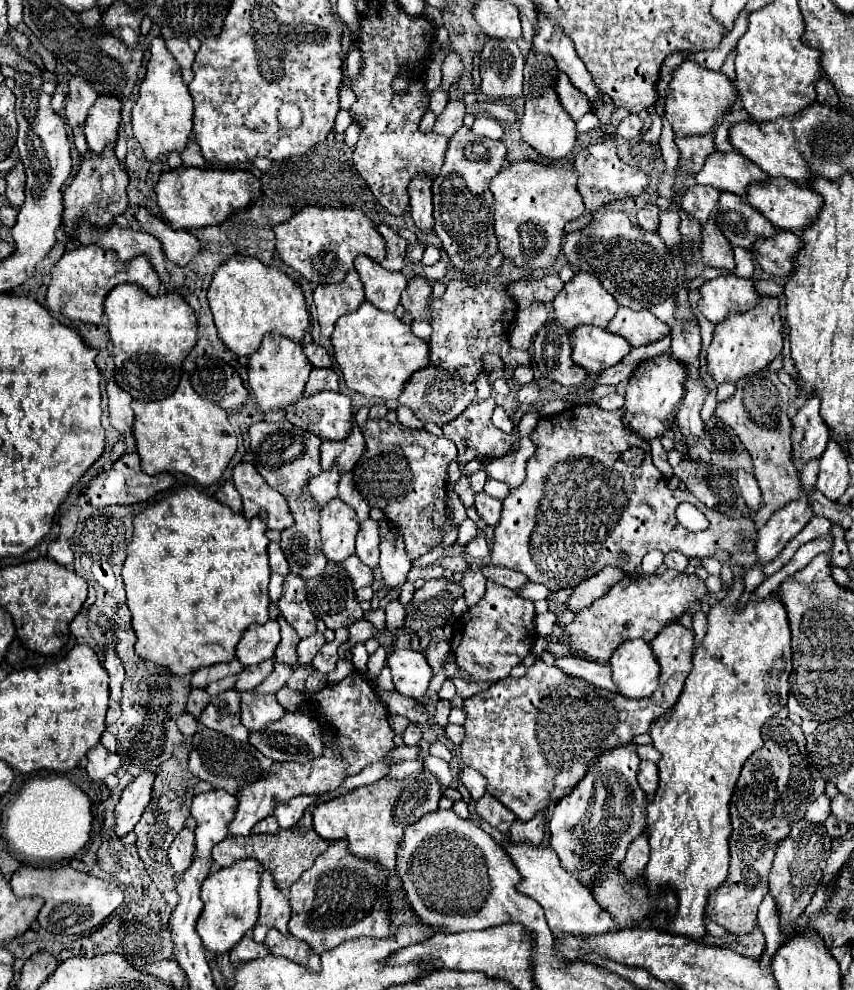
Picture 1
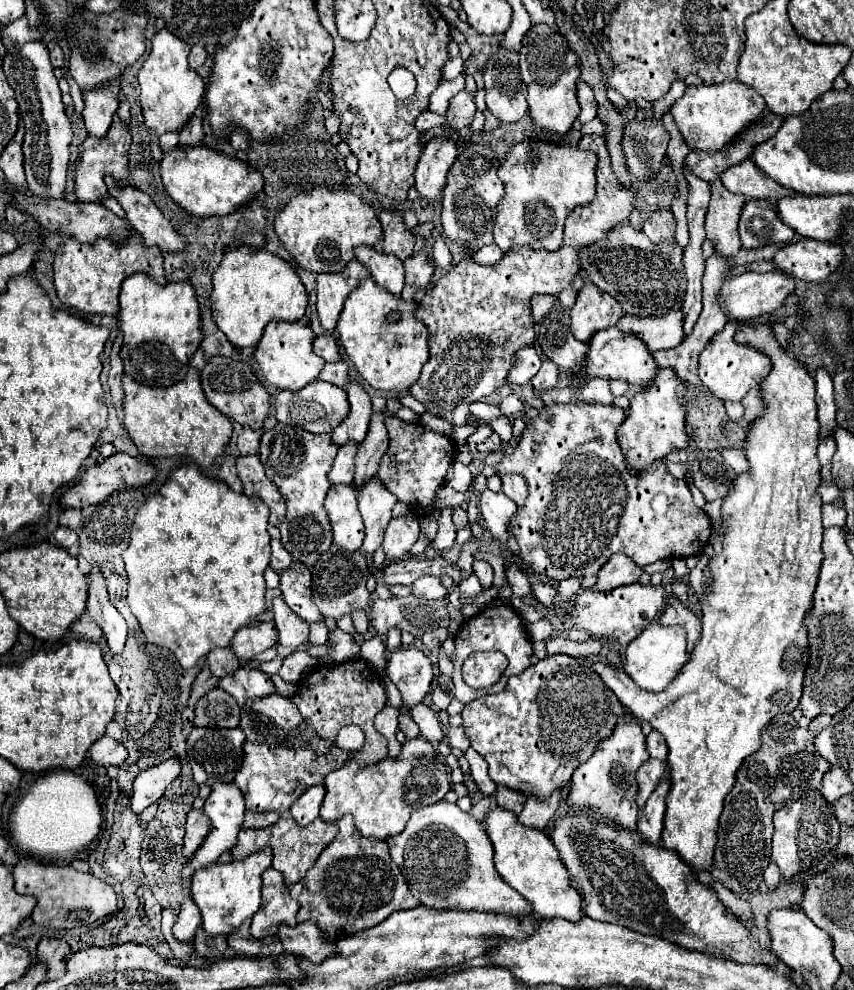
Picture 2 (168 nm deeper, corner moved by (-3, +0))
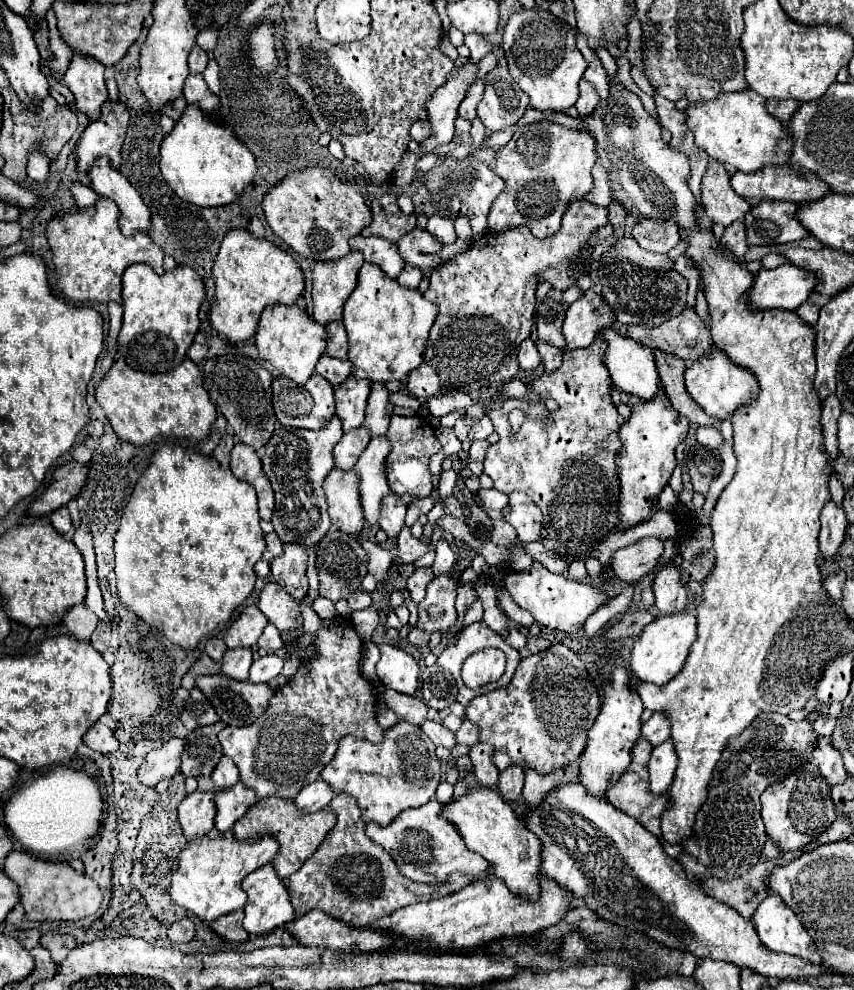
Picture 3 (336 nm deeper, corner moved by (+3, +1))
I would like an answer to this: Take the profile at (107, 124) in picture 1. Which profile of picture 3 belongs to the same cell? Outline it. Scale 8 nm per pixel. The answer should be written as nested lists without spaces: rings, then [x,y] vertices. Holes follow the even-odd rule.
[[[73,52],[71,64],[63,76],[65,86],[77,98],[77,110],[87,114],[91,120],[97,120],[101,104],[109,98],[103,78],[105,66],[87,54]]]

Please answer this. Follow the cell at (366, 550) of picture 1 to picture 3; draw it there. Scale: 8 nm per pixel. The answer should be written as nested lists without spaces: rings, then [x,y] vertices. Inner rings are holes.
[[[373,436],[365,452],[361,454],[355,472],[359,474],[359,492],[361,492],[361,504],[365,510],[365,520],[369,526],[377,528],[379,524],[379,506],[385,494],[389,494],[387,486],[387,456],[391,452],[391,442],[387,436]]]

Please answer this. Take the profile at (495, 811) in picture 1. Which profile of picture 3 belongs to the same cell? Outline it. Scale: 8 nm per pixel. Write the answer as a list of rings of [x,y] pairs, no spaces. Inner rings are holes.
[[[511,766],[511,768],[505,768],[501,772],[501,778],[499,778],[499,792],[503,796],[503,800],[507,802],[513,802],[521,796],[521,790],[523,790],[523,768],[517,768],[517,766]]]

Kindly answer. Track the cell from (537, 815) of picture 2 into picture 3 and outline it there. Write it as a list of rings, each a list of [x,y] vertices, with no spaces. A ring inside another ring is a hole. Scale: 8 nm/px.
[[[557,768],[551,774],[541,774],[537,770],[525,770],[525,786],[523,786],[523,800],[529,808],[541,804],[545,794],[561,784],[563,770]]]

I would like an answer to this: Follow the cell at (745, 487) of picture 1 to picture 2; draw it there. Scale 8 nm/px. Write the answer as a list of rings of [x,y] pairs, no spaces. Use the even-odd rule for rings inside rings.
[[[727,449],[727,451],[723,451],[721,455],[723,455],[725,463],[727,463],[727,465],[731,465],[731,467],[735,469],[735,473],[737,473],[737,475],[739,475],[739,473],[747,473],[747,471],[749,471],[749,461],[747,461],[747,457],[745,457],[745,451],[743,451],[743,449]]]

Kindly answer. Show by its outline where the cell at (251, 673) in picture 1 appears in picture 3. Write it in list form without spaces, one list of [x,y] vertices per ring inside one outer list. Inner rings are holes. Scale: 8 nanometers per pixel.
[[[267,624],[259,638],[259,648],[263,648],[265,652],[275,652],[281,646],[283,646],[283,640],[279,638],[279,630],[273,624]]]

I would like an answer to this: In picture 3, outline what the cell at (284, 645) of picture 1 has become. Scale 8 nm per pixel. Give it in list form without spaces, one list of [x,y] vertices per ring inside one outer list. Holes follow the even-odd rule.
[[[275,582],[265,584],[259,594],[257,606],[267,616],[267,620],[279,628],[279,632],[287,632],[303,624],[299,602]]]

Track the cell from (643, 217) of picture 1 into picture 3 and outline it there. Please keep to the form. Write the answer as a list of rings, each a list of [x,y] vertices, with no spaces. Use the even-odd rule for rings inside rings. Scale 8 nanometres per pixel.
[[[639,220],[635,222],[631,236],[639,242],[643,250],[667,254],[679,242],[679,230],[675,222],[653,222],[653,220]]]

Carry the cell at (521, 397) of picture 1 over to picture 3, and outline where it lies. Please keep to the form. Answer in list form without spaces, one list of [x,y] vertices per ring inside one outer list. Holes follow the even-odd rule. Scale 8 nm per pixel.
[[[537,340],[537,348],[541,354],[541,364],[545,372],[553,372],[557,370],[557,366],[561,366],[561,358],[563,358],[563,350],[555,348],[543,340]]]

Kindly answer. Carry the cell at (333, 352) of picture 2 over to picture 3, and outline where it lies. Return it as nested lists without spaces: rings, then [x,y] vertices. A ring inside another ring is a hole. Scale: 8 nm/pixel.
[[[341,320],[337,322],[329,322],[327,324],[327,350],[325,354],[331,358],[339,358],[345,360],[349,352],[349,344],[347,344],[347,332]]]

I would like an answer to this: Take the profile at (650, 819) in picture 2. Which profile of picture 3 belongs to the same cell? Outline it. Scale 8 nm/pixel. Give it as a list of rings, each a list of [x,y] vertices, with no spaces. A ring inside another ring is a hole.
[[[669,738],[663,744],[655,746],[651,752],[649,774],[651,774],[651,790],[655,794],[669,790],[675,776],[675,768],[677,768],[677,754],[675,754],[673,740]]]

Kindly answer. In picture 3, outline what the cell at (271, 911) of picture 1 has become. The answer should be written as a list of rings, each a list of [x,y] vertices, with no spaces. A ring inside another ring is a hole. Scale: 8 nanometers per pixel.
[[[271,864],[247,874],[241,882],[241,888],[245,890],[247,894],[247,902],[245,902],[245,918],[243,918],[243,926],[249,934],[267,934],[271,930],[275,930],[277,926],[281,924],[287,924],[295,918],[295,912],[293,912],[293,906],[291,906],[291,900],[289,900],[289,892],[287,892],[287,886],[285,882],[277,876],[277,872],[273,870]]]

